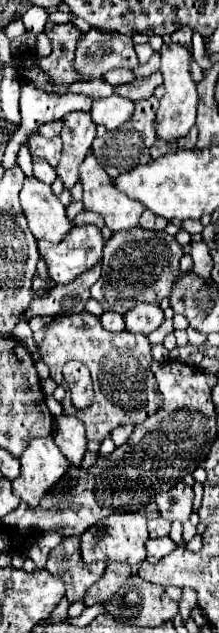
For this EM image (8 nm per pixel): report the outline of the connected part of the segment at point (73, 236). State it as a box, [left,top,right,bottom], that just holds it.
[38,225,104,285]

